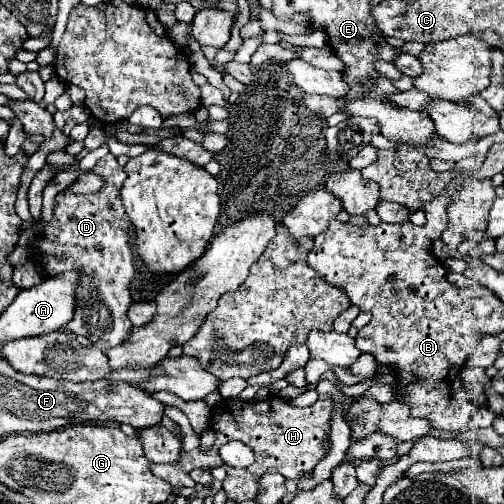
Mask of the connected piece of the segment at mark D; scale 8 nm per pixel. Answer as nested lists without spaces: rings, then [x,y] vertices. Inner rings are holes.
[[[106,154],[102,160],[98,160],[92,172],[104,180],[100,192],[74,194],[72,188],[58,192],[54,198],[56,204],[52,220],[48,224],[42,220],[32,222],[36,238],[28,244],[28,248],[32,252],[32,262],[40,264],[46,276],[52,278],[72,270],[80,274],[74,316],[68,324],[64,324],[62,330],[84,336],[92,340],[102,352],[106,352],[108,348],[120,346],[132,330],[126,312],[132,302],[130,282],[134,276],[134,266],[128,236],[130,222],[120,202],[120,188],[126,180],[126,172],[112,154]]]

